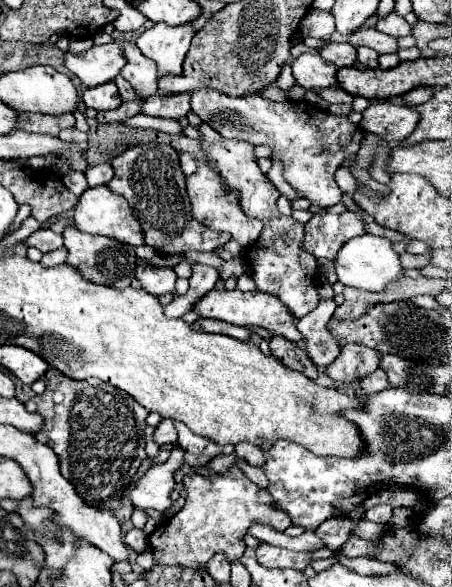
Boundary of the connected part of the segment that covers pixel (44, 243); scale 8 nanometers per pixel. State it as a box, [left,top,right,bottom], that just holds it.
[26,229,64,253]

